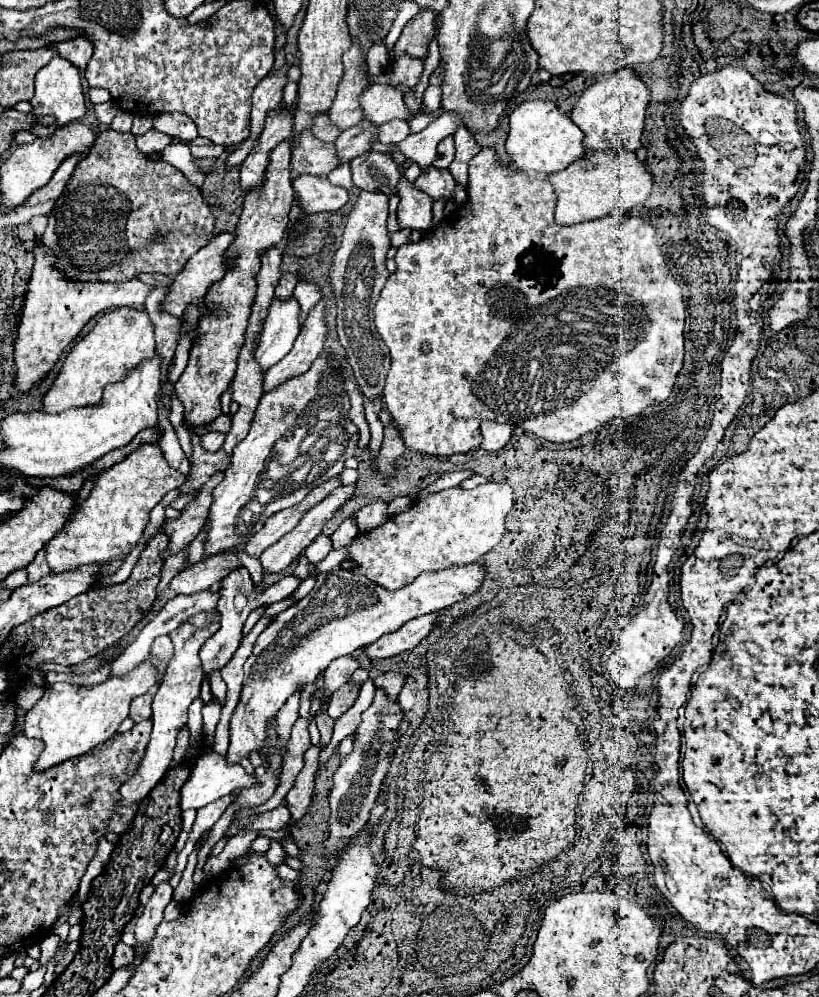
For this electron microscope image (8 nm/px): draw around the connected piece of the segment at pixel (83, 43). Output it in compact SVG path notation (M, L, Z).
M76 37L70 41L62 41L54 45L60 53L60 57L68 59L72 65L76 65L78 69L84 69L92 57L92 43L86 37Z

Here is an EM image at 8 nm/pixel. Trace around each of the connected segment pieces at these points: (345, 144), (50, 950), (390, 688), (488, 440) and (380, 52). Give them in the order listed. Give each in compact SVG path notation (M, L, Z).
M368 119L360 121L358 125L350 127L348 131L342 131L338 135L338 139L334 141L338 165L344 165L344 163L352 161L354 157L360 157L366 151L370 151L370 143L376 137L378 137L378 125L374 125Z
M48 933L48 937L44 941L40 941L40 949L42 949L40 963L46 963L56 953L58 943L60 943L60 935L56 935L56 933Z
M380 673L376 677L376 687L382 687L388 693L388 697L398 697L402 685L404 677L400 673Z
M484 421L482 423L482 437L484 437L484 441L482 441L480 449L498 451L510 441L512 427L510 425L498 425L498 423L492 423L492 421Z
M380 39L376 45L370 47L366 61L368 61L368 69L372 71L372 75L378 75L378 73L386 71L386 67L388 67L388 51L384 47L384 39Z

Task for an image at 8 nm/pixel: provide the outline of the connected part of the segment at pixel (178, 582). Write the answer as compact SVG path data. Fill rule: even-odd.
M220 553L216 557L206 557L184 571L180 571L172 581L170 589L176 595L194 595L200 591L206 591L214 583L218 583L224 575L228 575L232 569L240 567L242 563L234 553Z

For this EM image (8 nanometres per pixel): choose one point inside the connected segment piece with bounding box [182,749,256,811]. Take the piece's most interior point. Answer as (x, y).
(213, 778)

